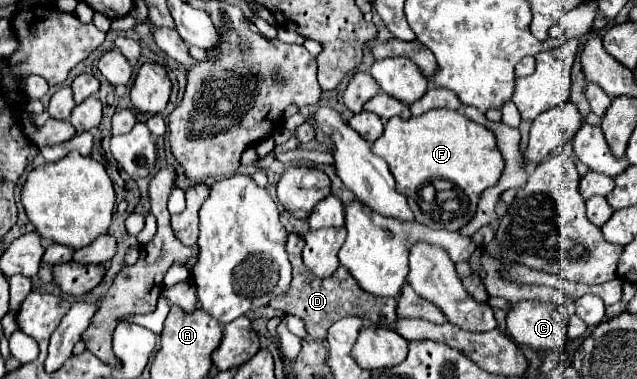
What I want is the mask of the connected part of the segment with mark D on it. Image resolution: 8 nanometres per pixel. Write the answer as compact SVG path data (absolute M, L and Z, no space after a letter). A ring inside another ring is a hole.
M289 233L287 251L289 251L289 261L293 263L293 283L291 283L291 291L285 297L275 297L269 301L269 305L273 309L281 309L285 313L291 313L291 315L303 319L307 333L317 341L325 341L327 329L343 317L367 317L375 325L393 327L395 317L397 317L397 313L395 313L397 301L391 301L391 299L383 301L381 297L371 297L371 293L363 293L363 289L359 289L359 285L355 285L351 273L347 273L347 269L343 269L343 265L329 279L315 277L303 265L303 259L301 259L303 245L305 245L303 237Z

